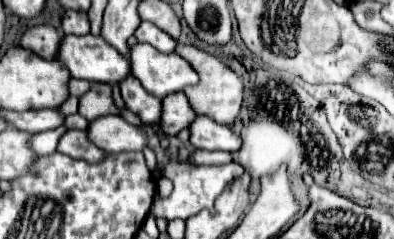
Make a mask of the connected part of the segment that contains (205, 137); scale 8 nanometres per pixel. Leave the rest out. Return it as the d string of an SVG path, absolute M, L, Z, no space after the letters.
M198 116L190 124L190 142L200 150L238 152L242 146L242 138L232 132L230 126L218 124L206 116Z

